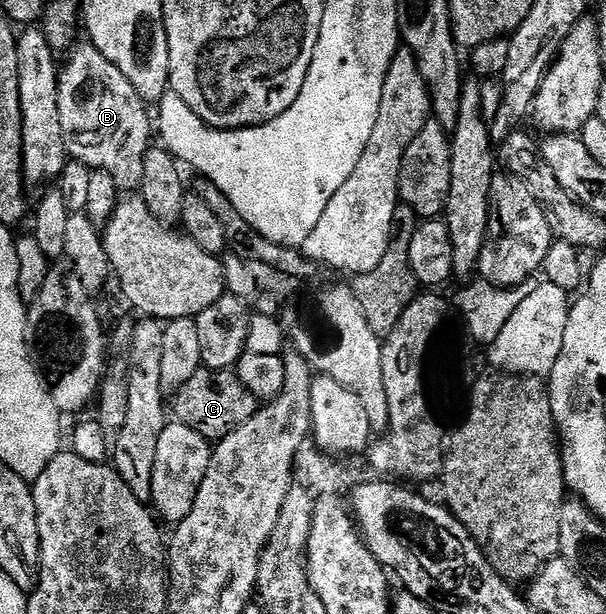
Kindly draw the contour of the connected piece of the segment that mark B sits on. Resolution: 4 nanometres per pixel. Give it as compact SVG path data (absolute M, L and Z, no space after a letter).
M88 42L82 44L67 53L68 61L65 64L63 61L58 72L58 114L62 118L64 145L71 159L80 160L93 170L109 172L121 190L128 194L135 193L142 182L144 159L154 140L153 117L152 120L148 117L144 109L147 108L146 101L140 97L138 90L134 90L134 86L130 86L130 78L126 78L126 74L122 74L122 70L118 70L118 66L114 66L106 54L102 54L102 50Z

